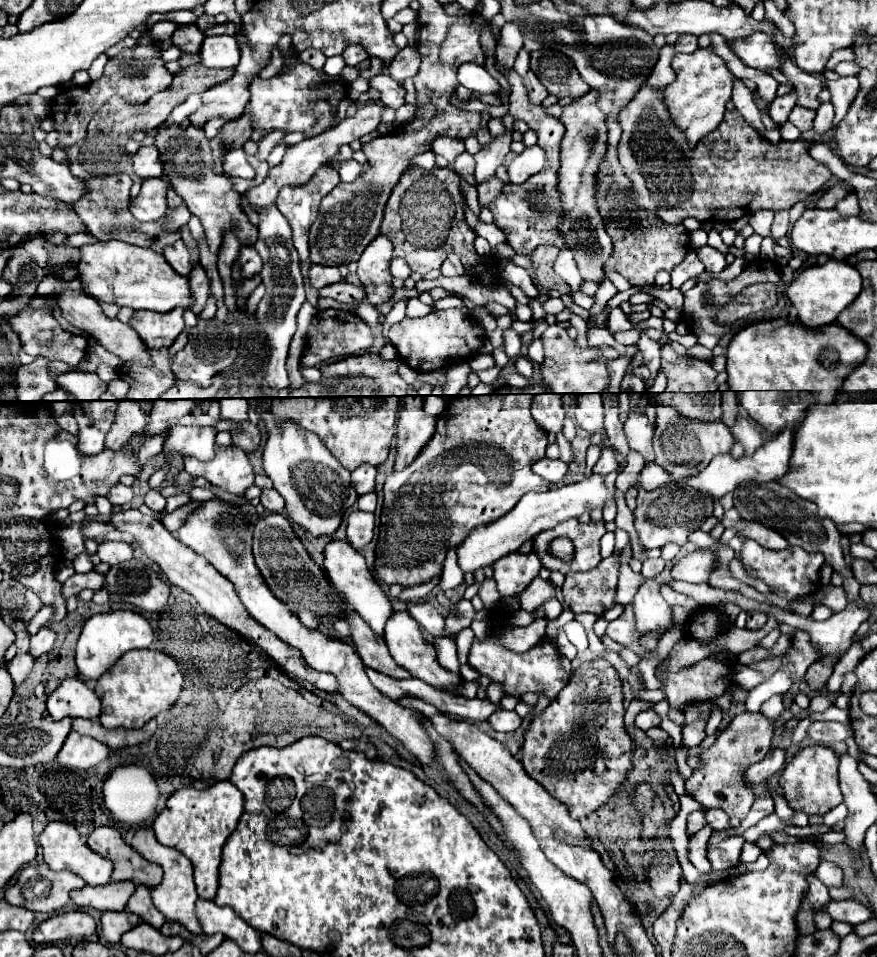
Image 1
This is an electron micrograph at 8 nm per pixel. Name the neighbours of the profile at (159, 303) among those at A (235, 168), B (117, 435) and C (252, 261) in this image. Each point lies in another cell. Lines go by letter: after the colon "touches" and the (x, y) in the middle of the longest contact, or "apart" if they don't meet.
A: apart
B: apart
C: apart

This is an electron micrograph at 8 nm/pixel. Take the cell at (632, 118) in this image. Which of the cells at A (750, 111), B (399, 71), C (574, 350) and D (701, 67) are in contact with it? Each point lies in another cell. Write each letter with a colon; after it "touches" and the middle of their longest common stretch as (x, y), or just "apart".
A: touches (749, 124)
B: apart
C: apart
D: touches (681, 129)

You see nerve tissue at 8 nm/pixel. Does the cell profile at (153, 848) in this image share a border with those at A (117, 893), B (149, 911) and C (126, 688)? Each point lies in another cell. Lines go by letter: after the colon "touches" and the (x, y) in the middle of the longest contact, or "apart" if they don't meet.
A: apart
B: touches (156, 907)
C: apart

